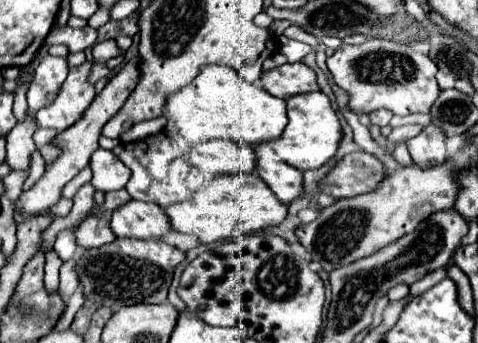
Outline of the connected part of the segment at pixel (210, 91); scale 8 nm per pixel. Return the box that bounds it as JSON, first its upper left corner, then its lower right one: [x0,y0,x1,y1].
[165,65,287,149]

